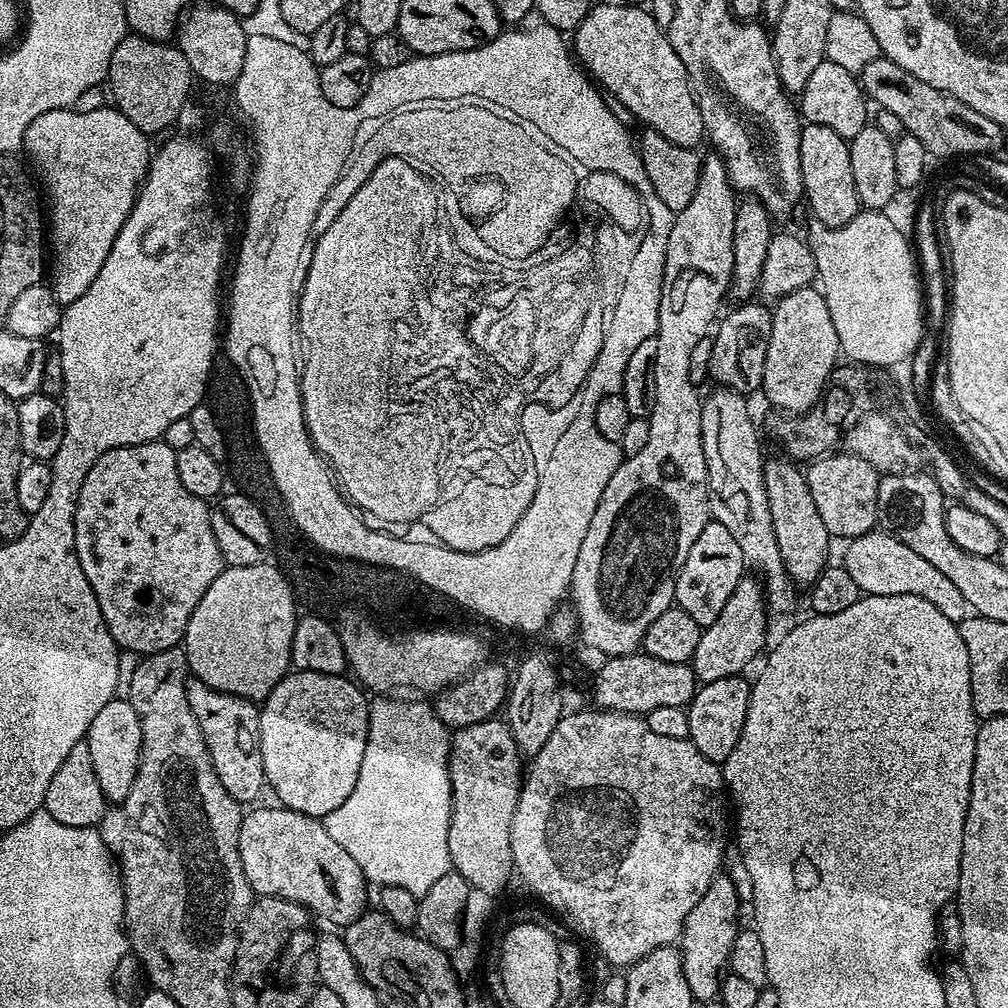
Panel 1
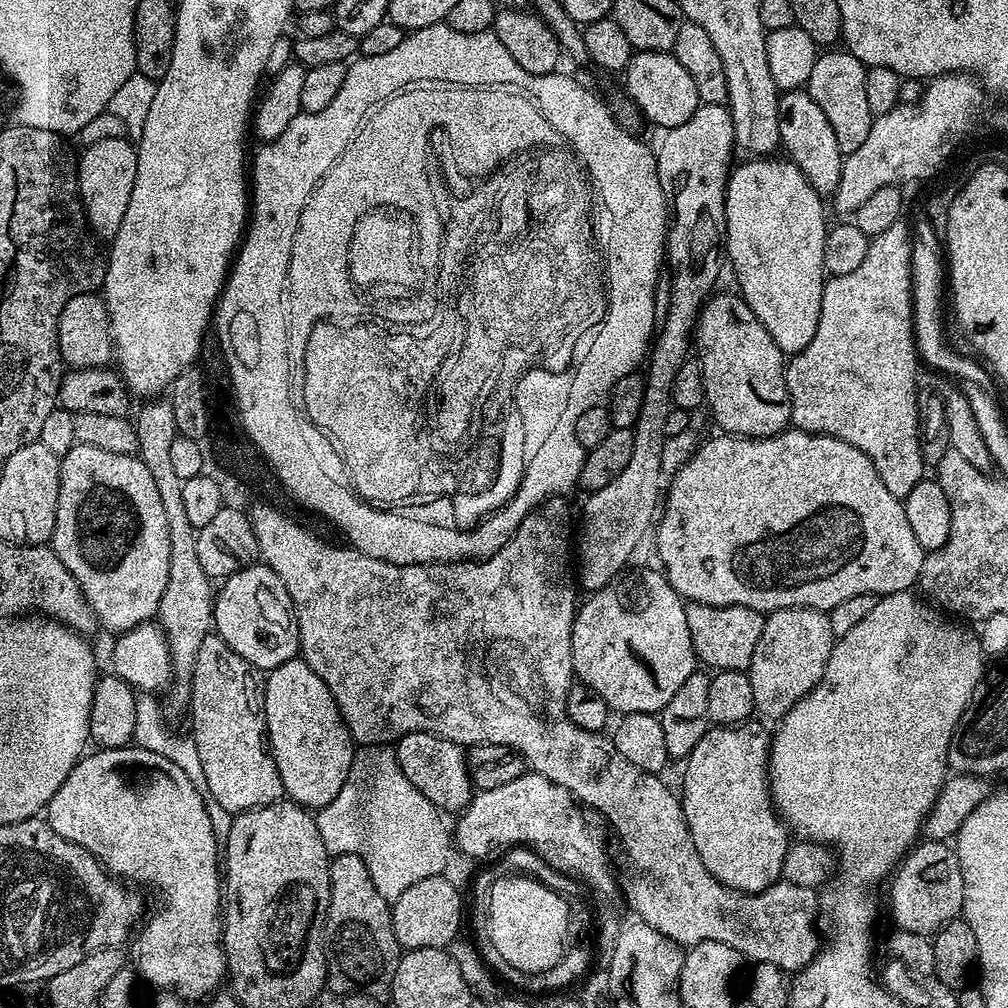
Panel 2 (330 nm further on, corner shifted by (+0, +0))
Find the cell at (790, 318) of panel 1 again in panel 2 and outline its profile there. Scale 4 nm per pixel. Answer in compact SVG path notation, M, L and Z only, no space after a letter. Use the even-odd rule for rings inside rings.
M748 158L745 164L737 163L728 175L728 185L724 195L726 202L726 260L730 265L730 272L732 268L733 274L736 275L736 284L740 287L737 288L739 295L743 296L744 301L750 306L750 310L754 310L758 322L762 322L762 326L766 326L766 330L770 330L770 338L774 338L774 342L785 354L795 354L806 350L806 346L810 346L810 338L814 338L814 330L818 330L818 318L822 310L822 290L826 279L824 239L828 228L826 223L824 224L825 201L816 193L814 186L810 186L810 182L806 182L806 174L802 174L802 170L798 170L794 161L787 158L776 159Z

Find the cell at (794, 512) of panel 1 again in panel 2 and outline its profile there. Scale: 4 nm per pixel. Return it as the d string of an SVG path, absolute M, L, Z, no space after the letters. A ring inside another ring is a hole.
M728 292L713 295L696 321L694 344L700 347L706 408L712 411L721 433L762 438L776 436L791 425L792 403L784 377L786 354L770 338L770 330L758 322L743 296Z

